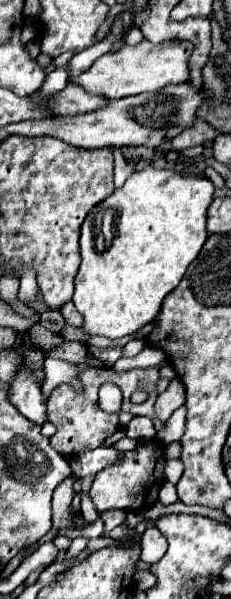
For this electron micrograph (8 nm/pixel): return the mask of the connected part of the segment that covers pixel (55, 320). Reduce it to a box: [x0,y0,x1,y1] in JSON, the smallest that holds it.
[41,310,65,332]

